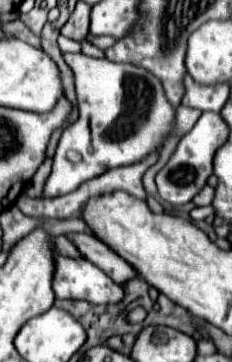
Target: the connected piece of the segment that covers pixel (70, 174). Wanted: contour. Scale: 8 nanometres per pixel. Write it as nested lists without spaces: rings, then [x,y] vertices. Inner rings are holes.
[[[70,52],[64,54],[64,62],[72,68],[76,78],[80,116],[62,132],[42,198],[64,196],[106,170],[142,162],[154,154],[154,148],[164,146],[176,120],[174,106],[168,102],[160,80],[144,68],[116,64],[104,58],[90,60],[84,54]]]

